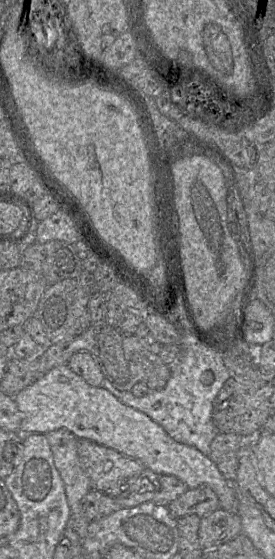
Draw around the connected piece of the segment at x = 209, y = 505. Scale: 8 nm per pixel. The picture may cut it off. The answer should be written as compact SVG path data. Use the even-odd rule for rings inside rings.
M207 486L188 489L184 494L168 505L171 516L175 519L187 515L204 517L219 507L219 500L214 491Z

